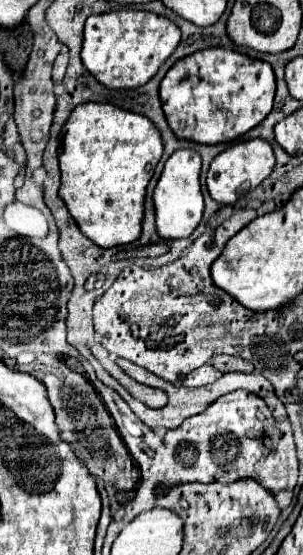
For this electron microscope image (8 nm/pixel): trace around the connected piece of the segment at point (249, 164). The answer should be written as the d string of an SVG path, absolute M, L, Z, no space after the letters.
M264 139L240 141L214 157L214 161L210 163L206 187L214 201L218 201L222 205L232 205L238 199L238 193L240 193L238 189L242 183L248 183L250 187L258 187L272 173L272 169L274 169L274 151L268 141L264 141Z

